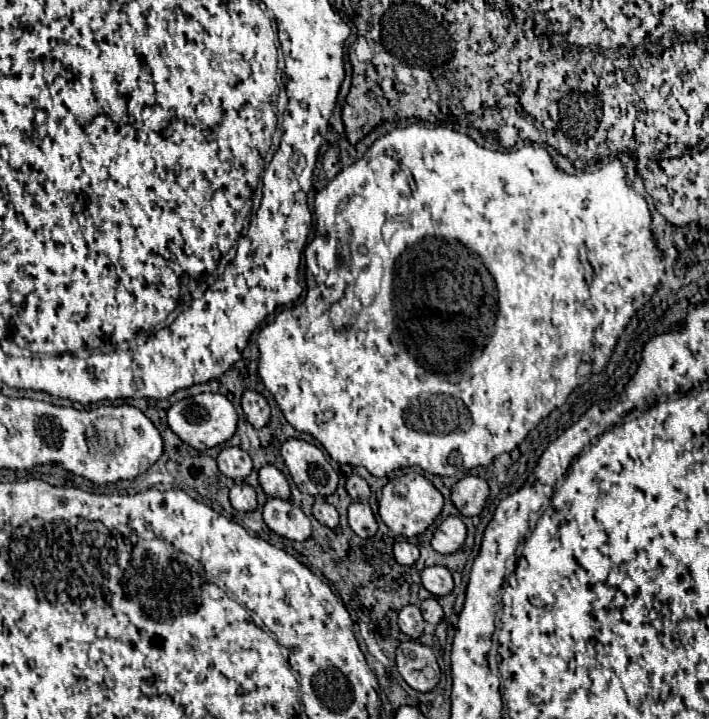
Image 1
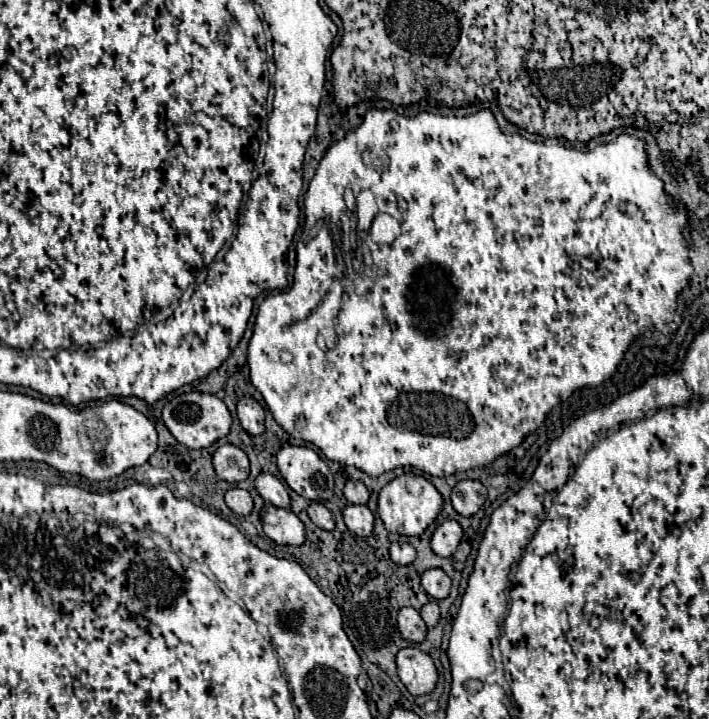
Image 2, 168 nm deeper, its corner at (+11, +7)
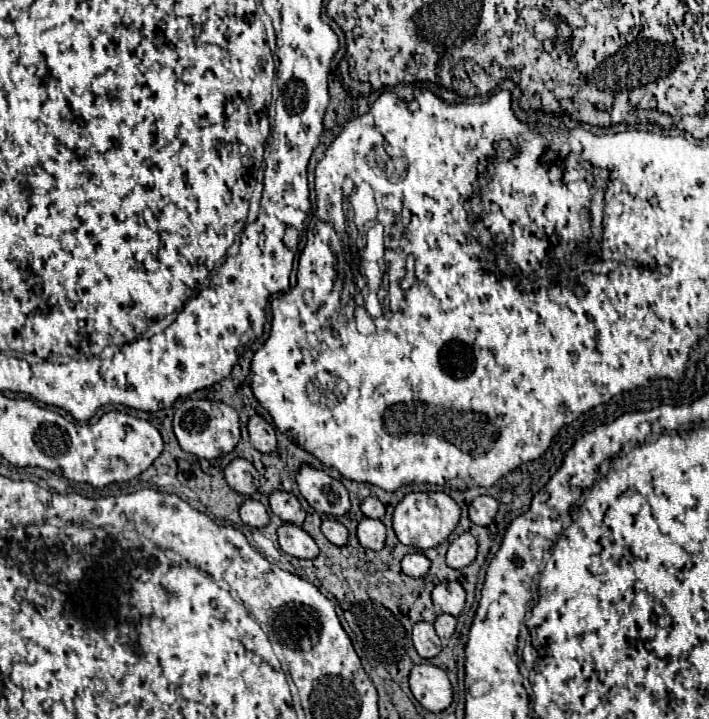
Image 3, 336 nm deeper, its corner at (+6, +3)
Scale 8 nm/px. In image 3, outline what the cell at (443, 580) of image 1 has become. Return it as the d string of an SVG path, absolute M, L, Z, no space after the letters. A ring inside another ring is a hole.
M444 582L444 584L436 584L436 588L432 590L432 602L438 604L442 608L442 612L458 616L464 608L466 602L466 594L460 582Z

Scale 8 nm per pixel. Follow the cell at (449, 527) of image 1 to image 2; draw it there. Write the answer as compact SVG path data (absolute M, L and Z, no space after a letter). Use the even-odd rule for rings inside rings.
M445 520L433 534L431 538L431 548L437 556L449 558L455 554L459 542L463 538L463 530L455 520Z

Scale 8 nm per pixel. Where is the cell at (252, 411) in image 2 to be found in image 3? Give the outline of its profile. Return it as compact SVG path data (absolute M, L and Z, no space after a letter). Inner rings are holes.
M260 414L250 416L248 432L254 448L258 448L260 452L272 452L276 448L276 430Z

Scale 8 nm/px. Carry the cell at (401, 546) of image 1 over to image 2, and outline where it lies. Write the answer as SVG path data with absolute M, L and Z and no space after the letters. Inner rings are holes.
M407 542L391 544L391 560L395 564L407 566L407 564L411 564L415 560L415 556L417 556L417 552L415 552L415 548L411 544L407 544Z

